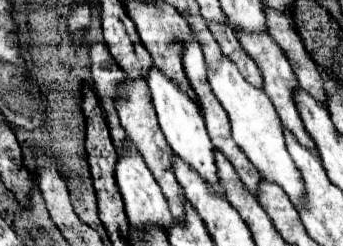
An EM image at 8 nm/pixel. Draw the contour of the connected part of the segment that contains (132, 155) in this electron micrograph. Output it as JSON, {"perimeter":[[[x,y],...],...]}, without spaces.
{"perimeter":[[[127,141],[127,145],[117,155],[115,181],[117,181],[117,187],[121,191],[129,223],[133,223],[133,225],[147,225],[147,221],[155,221],[161,229],[167,229],[173,223],[173,215],[167,209],[167,201],[165,201],[165,197],[163,197],[163,193],[161,193],[155,177],[147,169],[141,153],[129,141]]]}

